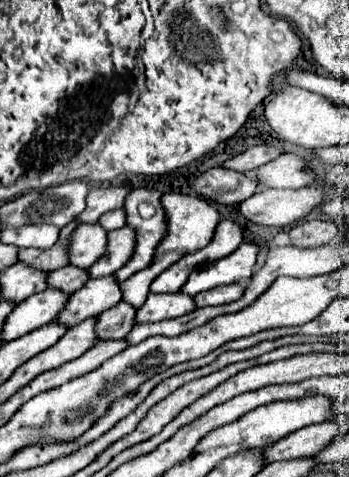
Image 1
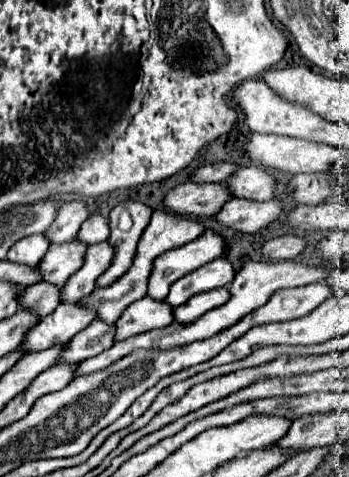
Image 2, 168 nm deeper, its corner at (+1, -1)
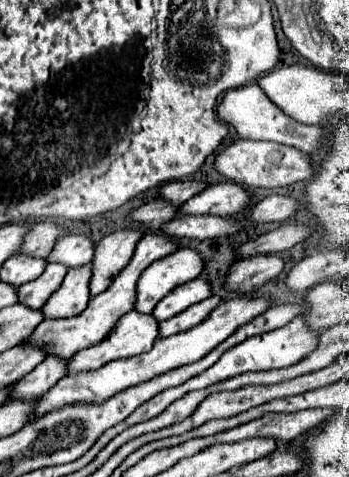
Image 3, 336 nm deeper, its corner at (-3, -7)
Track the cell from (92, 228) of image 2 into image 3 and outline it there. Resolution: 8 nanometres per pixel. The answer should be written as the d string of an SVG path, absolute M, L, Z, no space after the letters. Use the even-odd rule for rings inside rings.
M85 235L59 237L53 251L45 259L47 263L61 263L67 269L87 265L93 259L93 241Z

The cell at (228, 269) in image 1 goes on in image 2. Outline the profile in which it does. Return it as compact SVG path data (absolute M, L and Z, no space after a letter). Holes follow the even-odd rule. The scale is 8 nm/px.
M219 257L219 259L199 267L197 271L185 275L183 279L175 281L171 285L171 291L165 301L169 301L171 307L179 307L197 293L205 293L205 291L213 291L213 289L229 285L233 281L233 277L235 277L235 269L233 269L231 261L227 257Z

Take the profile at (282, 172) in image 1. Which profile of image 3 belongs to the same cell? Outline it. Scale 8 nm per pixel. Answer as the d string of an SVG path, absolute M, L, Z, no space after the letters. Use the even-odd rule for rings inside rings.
M217 183L195 197L191 197L187 203L181 205L177 213L181 215L217 215L217 217L231 217L241 213L249 205L249 195L245 189L237 183Z

